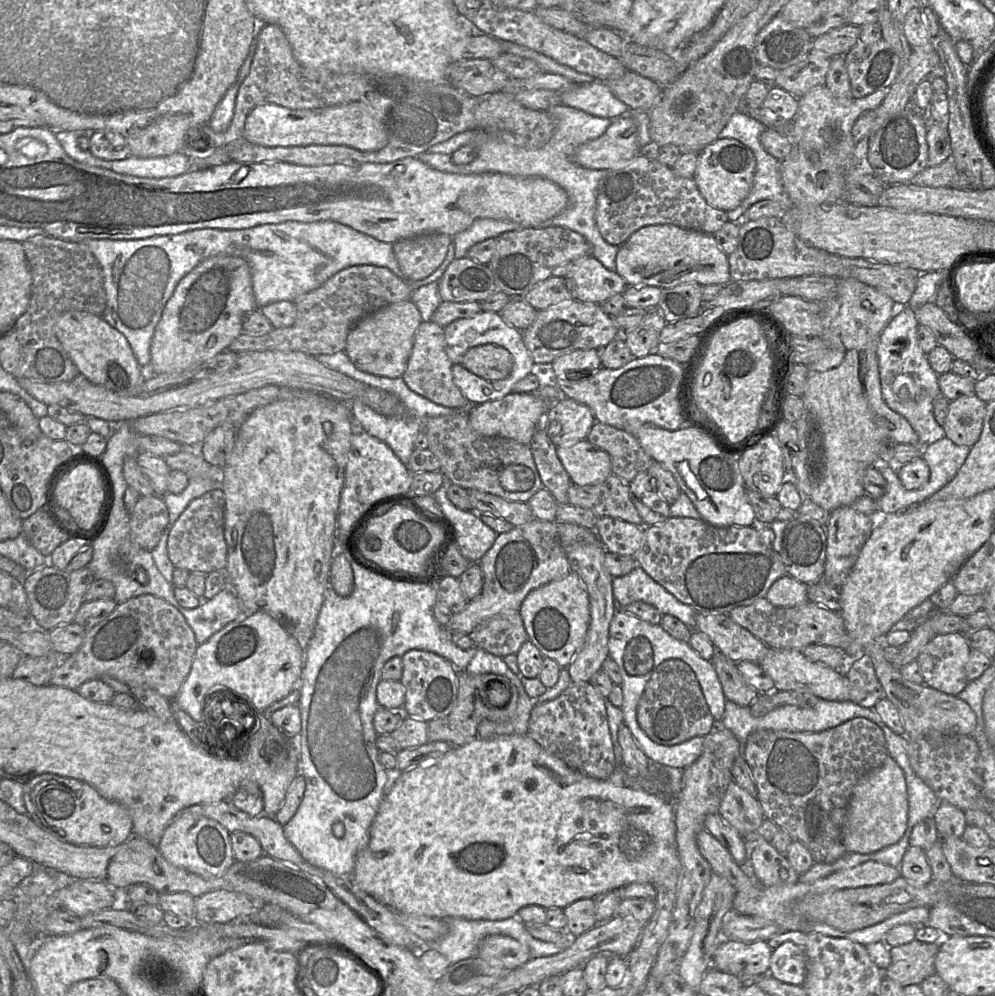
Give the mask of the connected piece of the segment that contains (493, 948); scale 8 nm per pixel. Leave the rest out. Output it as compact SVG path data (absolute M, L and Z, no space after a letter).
M489 935L478 948L478 957L490 965L514 969L528 962L532 957L527 946L505 935Z

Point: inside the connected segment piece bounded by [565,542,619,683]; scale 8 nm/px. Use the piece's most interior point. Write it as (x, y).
(586, 560)

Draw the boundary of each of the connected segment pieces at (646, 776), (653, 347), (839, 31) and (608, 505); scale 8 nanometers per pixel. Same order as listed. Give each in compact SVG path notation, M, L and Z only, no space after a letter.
M622 723L618 729L618 742L622 750L622 766L626 769L626 772L634 778L634 781L640 783L644 791L663 798L666 796L669 801L675 802L676 797L681 791L684 769L652 763L624 723Z
M657 308L647 310L648 313L635 328L622 332L622 337L635 358L656 352L660 333L667 324Z
M845 24L813 39L813 50L831 57L844 56L858 41L861 28Z
M614 474L596 485L580 486L571 483L568 502L591 510L598 517L617 518L638 527L645 527L631 500L629 482Z

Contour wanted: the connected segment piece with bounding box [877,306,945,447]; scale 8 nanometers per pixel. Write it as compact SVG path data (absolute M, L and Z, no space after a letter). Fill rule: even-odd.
M909 306L898 307L880 334L877 357L881 393L885 403L910 423L919 437L919 445L925 447L944 438L945 431L933 415L933 401L940 394L939 375L932 369L927 354L919 345L918 326L914 309Z

